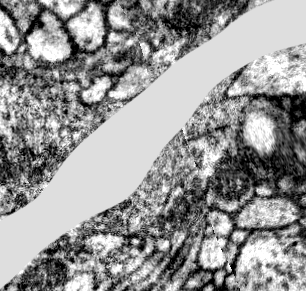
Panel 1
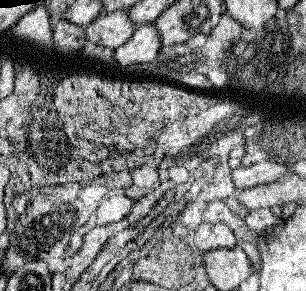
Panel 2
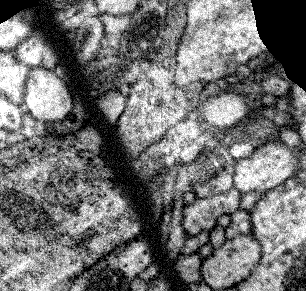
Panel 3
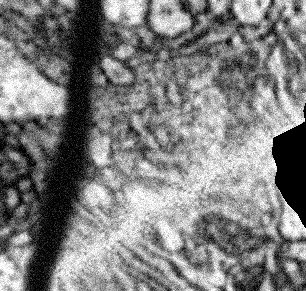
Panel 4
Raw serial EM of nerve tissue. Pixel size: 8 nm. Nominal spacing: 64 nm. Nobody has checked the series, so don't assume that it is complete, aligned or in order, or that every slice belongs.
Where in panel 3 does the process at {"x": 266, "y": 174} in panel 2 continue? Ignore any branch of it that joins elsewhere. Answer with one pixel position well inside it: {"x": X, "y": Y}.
{"x": 202, "y": 215}

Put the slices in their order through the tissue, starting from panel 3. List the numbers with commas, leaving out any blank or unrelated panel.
3, 1, 4, 2

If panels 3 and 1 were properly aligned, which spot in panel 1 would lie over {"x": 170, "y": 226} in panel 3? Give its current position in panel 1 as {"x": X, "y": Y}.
{"x": 187, "y": 257}

